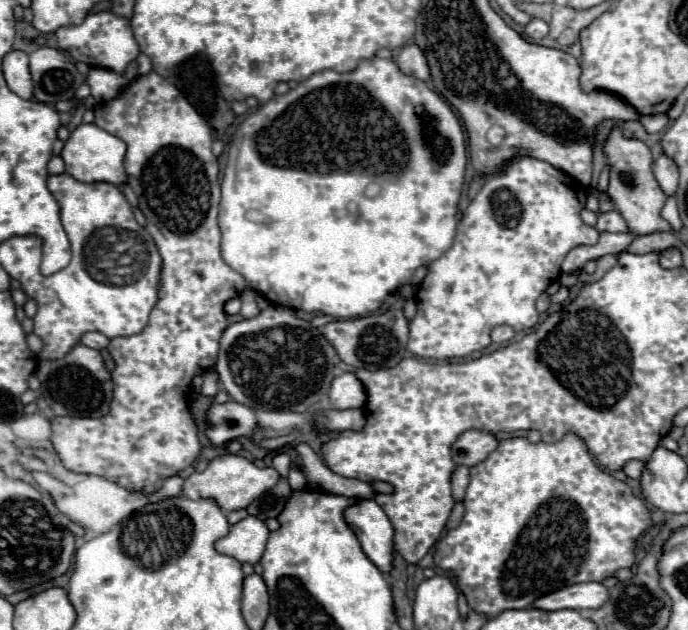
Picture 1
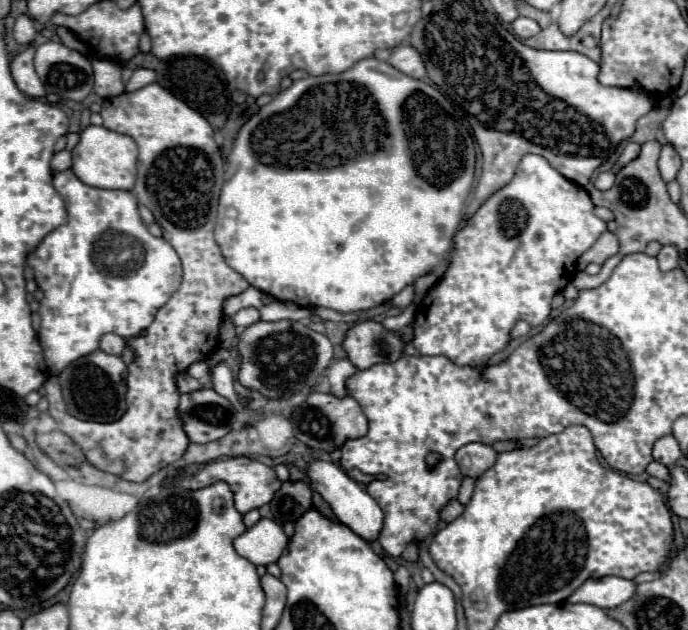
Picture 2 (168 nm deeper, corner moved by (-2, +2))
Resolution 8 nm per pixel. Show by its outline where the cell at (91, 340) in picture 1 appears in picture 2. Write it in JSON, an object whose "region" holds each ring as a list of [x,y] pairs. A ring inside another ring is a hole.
{"region":[[[103,334],[99,338],[99,348],[103,352],[107,352],[107,354],[119,356],[123,352],[123,348],[125,348],[125,340],[121,336],[117,336],[117,334]]]}

